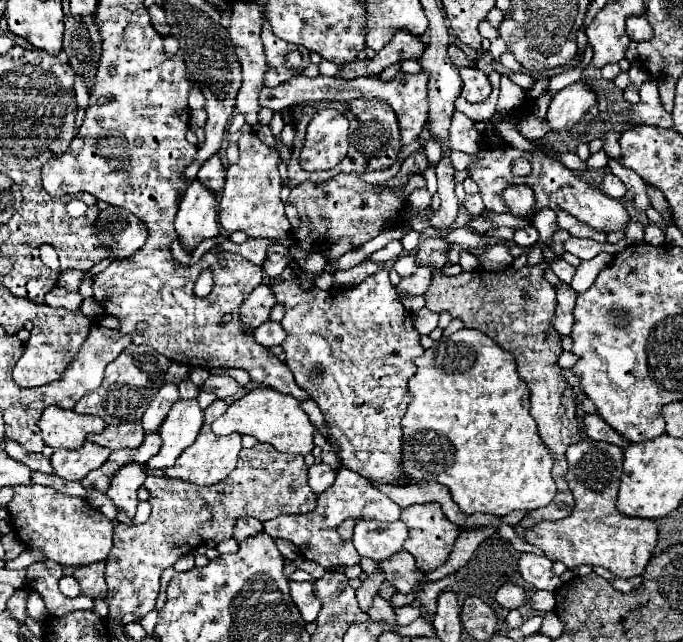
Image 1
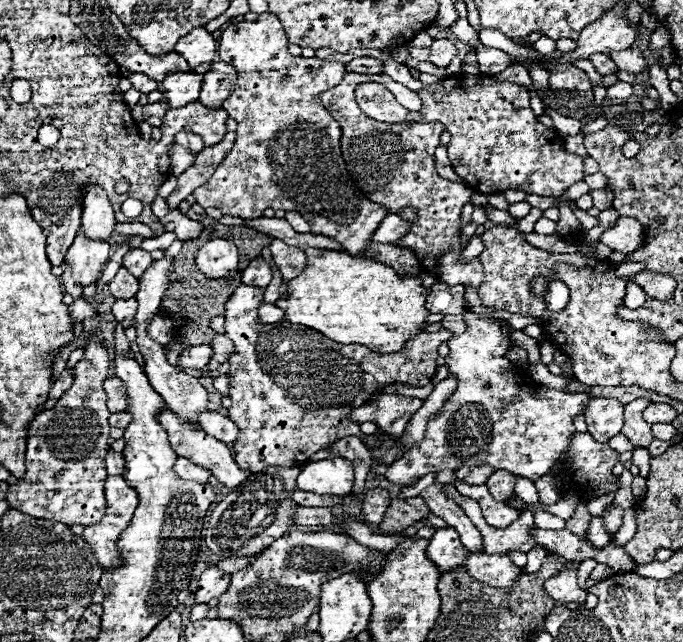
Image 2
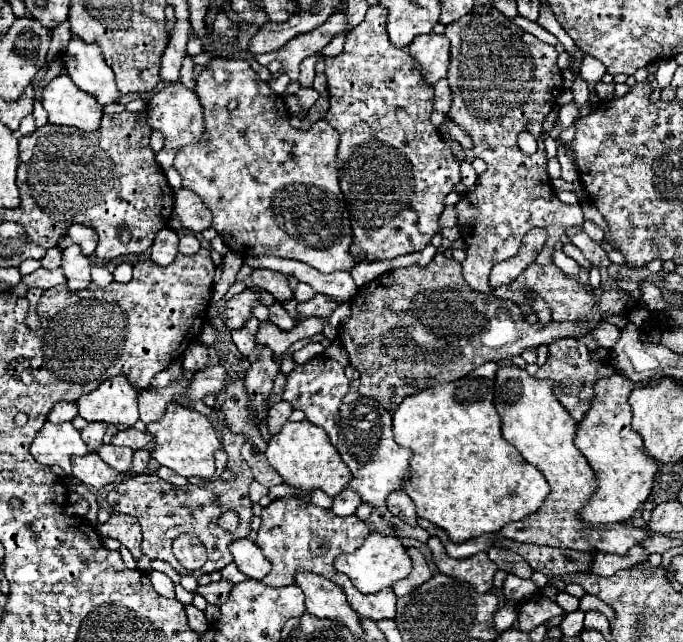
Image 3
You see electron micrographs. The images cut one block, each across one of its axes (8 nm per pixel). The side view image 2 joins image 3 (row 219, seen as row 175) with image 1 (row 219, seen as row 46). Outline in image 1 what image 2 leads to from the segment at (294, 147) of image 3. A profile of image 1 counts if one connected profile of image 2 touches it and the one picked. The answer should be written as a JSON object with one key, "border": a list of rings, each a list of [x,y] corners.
{"border":[[[244,132],[238,138],[238,150],[240,150],[238,162],[236,164],[226,162],[228,188],[222,192],[220,206],[218,206],[220,226],[226,230],[226,234],[242,230],[252,238],[280,238],[280,236],[286,236],[290,232],[290,222],[288,222],[288,218],[284,214],[284,204],[280,200],[280,174],[278,174],[280,156],[278,156],[278,152],[274,148],[266,146],[254,132]]]}

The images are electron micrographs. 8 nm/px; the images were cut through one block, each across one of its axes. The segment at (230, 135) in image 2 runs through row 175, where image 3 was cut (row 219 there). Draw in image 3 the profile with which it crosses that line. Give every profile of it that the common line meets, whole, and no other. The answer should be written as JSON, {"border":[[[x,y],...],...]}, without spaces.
{"border":[[[186,188],[176,192],[174,214],[182,220],[182,224],[188,230],[194,230],[194,232],[204,232],[206,228],[212,226],[210,208],[202,202],[202,198],[198,194],[194,194],[192,190],[186,190]]]}

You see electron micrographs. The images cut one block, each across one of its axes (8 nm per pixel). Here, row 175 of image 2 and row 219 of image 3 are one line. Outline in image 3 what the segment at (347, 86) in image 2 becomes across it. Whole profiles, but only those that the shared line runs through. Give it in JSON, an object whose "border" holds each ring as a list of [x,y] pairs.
{"border":[[[380,4],[368,8],[366,18],[348,32],[342,54],[324,62],[330,96],[326,122],[340,134],[336,164],[340,188],[352,216],[350,256],[354,262],[376,262],[424,250],[440,228],[438,216],[444,210],[446,194],[460,182],[460,164],[430,122],[432,86],[424,84],[422,76],[410,68],[408,48],[394,48],[390,44],[386,36],[386,10]]]}

